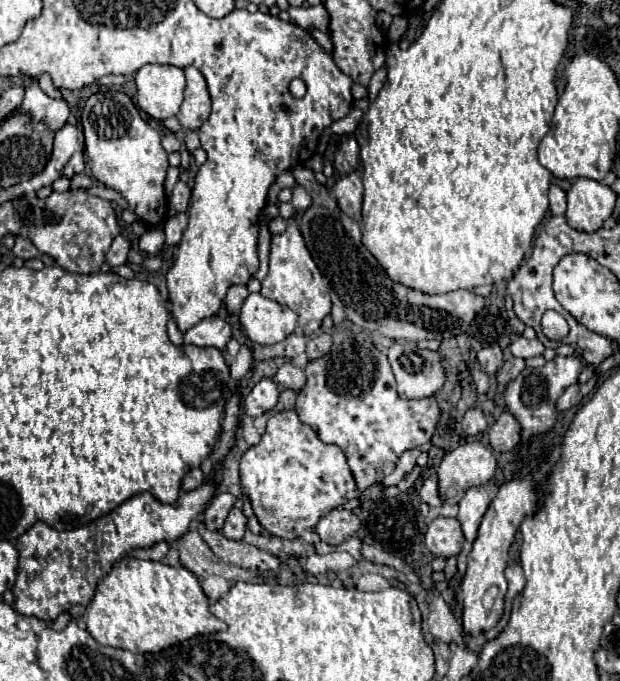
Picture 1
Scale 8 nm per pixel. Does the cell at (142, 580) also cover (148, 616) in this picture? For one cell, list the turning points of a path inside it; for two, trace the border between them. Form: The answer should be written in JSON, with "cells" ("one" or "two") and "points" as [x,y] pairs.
{"cells":"one","points":[[148,599],[146,607]]}

